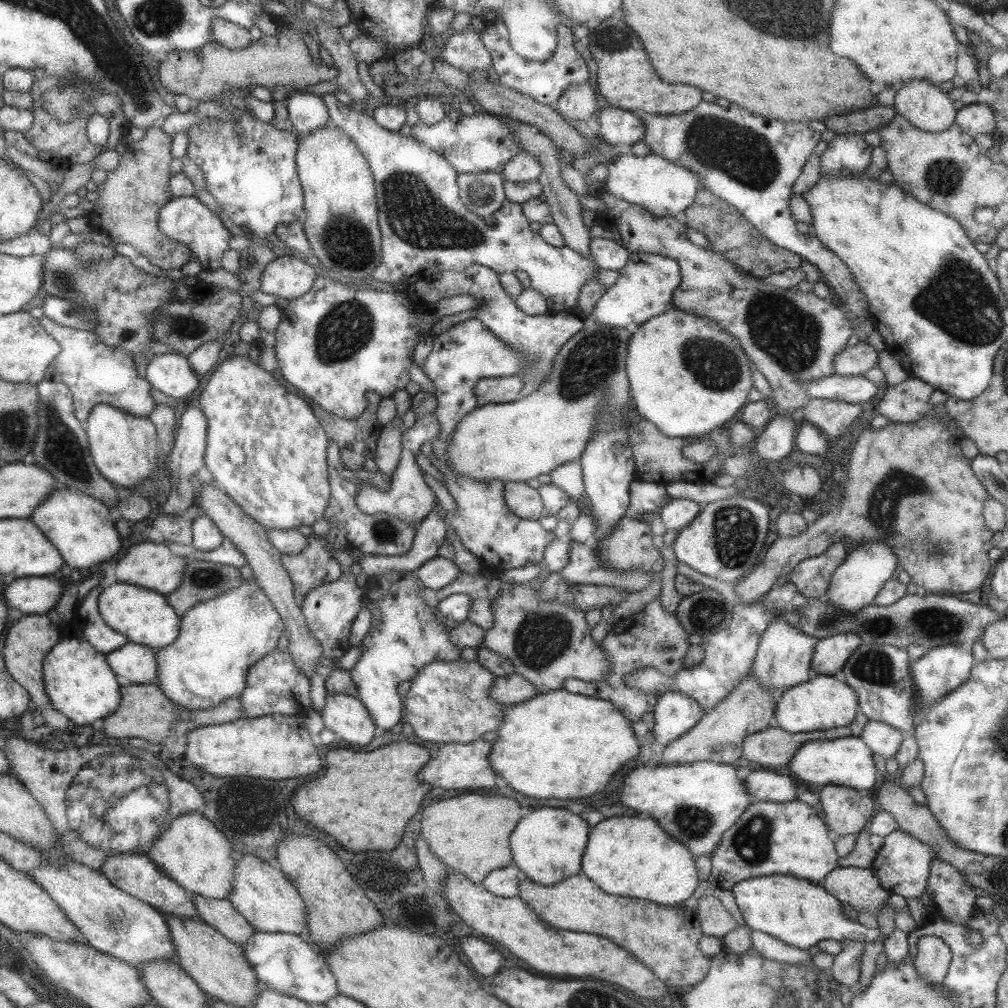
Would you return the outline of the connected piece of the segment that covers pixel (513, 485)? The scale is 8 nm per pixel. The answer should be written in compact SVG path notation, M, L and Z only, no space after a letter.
M506 481L503 498L507 508L519 518L538 520L544 513L544 506L536 488L525 482Z

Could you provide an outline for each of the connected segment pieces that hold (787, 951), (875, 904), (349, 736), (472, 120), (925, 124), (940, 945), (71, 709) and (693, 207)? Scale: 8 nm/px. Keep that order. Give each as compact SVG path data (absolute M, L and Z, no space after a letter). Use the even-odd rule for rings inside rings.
M751 930L749 934L751 947L755 949L763 958L785 962L787 964L807 964L812 962L808 951L804 951L769 936L757 930Z
M835 867L819 884L842 904L848 904L858 912L876 915L889 905L889 892L881 887L871 868Z
M327 693L320 716L324 728L349 744L365 746L374 736L373 731L376 727L357 697L343 693Z
M404 108L406 123L411 128L410 137L431 151L441 154L451 167L459 174L477 172L497 172L501 174L509 159L521 151L519 142L512 138L512 130L498 116L478 110L469 118L453 110L444 114L444 118L435 124L423 124L414 108Z
M913 79L896 87L894 110L924 132L944 132L954 124L952 101L935 83Z
M931 935L920 936L916 940L913 966L923 982L939 984L948 971L951 957L950 948L941 939Z
M62 636L55 647L43 658L43 689L49 697L52 708L63 714L70 723L79 726L91 724L95 720L103 720L113 714L119 702L119 684L115 673L111 671L105 655L93 649L86 638L67 638Z
M705 188L697 190L693 202L681 212L680 218L688 228L704 234L710 243L707 250L722 254L725 259L754 277L769 276L785 269L796 269L803 262L801 256L766 240L735 207Z

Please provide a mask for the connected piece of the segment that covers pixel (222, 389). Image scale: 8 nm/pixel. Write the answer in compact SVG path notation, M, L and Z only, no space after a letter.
M233 353L213 370L197 402L207 419L203 470L217 489L255 519L263 530L309 526L322 518L330 495L326 463L328 438L305 398L286 389L248 357Z

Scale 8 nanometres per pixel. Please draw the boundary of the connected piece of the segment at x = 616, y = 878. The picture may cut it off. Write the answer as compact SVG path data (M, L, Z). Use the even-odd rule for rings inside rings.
M617 816L601 820L597 828L593 826L589 832L587 848L580 866L580 872L607 894L643 899L661 906L682 905L697 888L699 882L694 856L689 854L689 850L683 844L673 842L671 836L667 836L661 828L657 828L657 822L651 816L648 818Z

